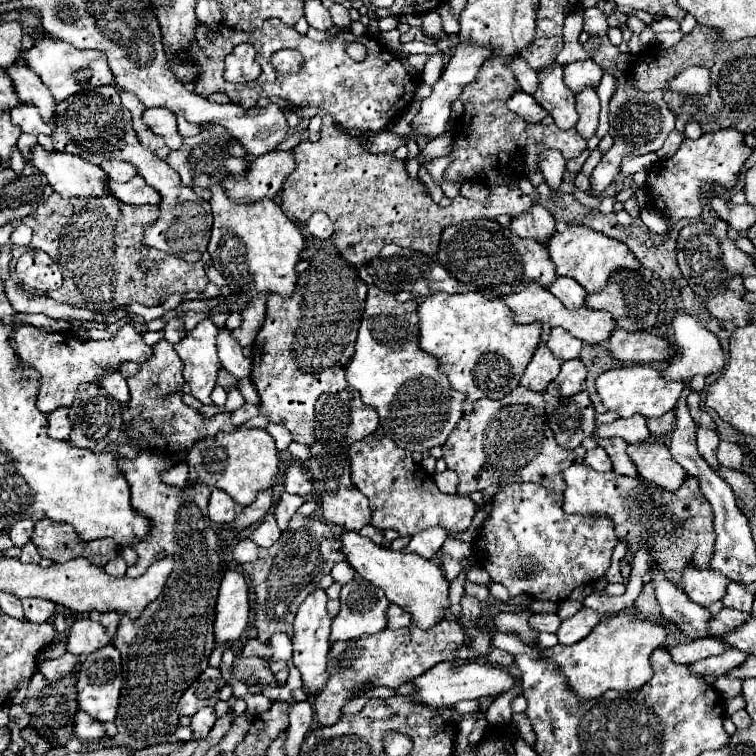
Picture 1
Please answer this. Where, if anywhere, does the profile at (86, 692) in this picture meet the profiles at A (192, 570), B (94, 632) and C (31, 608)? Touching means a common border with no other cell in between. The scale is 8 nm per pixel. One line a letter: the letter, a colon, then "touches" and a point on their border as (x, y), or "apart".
A: touches (121, 676)
B: touches (95, 650)
C: apart

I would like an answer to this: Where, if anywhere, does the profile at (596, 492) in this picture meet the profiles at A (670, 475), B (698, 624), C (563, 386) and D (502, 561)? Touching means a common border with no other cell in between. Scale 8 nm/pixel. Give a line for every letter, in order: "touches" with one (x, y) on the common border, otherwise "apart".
A: touches (660, 486)
B: touches (666, 576)
C: apart
D: touches (590, 514)

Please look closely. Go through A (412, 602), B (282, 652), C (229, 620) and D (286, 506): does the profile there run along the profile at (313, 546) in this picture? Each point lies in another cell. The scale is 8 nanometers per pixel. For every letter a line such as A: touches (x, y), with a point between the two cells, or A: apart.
A: touches (340, 549)
B: touches (278, 632)
C: touches (251, 612)
D: touches (289, 521)

